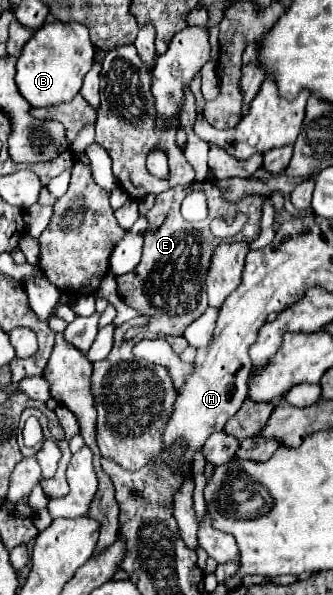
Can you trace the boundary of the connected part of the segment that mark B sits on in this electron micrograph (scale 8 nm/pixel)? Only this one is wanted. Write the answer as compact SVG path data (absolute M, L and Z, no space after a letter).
M76 21L70 23L46 23L24 45L16 65L16 85L22 97L32 107L48 107L66 103L78 95L84 75L94 63L94 45L88 35L88 27Z

